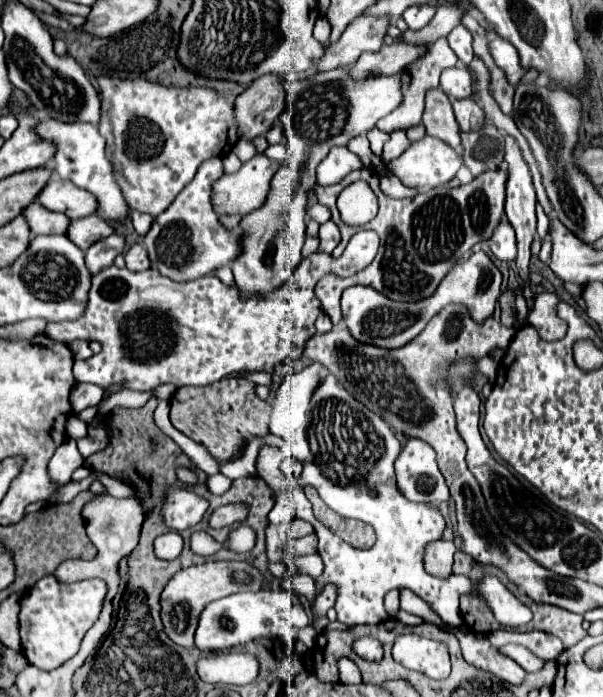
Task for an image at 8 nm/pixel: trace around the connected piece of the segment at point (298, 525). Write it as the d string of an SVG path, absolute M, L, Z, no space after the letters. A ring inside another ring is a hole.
M296 518L296 520L292 522L290 532L288 532L288 540L296 540L296 538L300 538L302 534L310 534L310 532L314 532L314 528L312 528L308 522Z

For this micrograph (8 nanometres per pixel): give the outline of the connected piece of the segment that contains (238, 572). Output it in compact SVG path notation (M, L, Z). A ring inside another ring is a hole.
M206 562L200 566L190 566L190 568L182 568L176 576L172 576L172 580L168 580L168 584L164 586L162 592L162 624L164 624L164 632L168 634L168 638L184 648L192 648L194 646L194 630L196 630L196 620L200 616L200 612L204 610L206 604L210 604L212 600L236 594L236 592L256 592L260 590L264 584L262 574L248 562Z

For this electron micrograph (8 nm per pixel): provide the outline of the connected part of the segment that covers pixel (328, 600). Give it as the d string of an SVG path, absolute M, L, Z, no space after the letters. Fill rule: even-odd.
M326 586L324 592L320 596L316 596L316 600L314 600L314 620L320 618L320 616L326 616L326 612L334 606L334 596L336 596L336 590L332 586Z

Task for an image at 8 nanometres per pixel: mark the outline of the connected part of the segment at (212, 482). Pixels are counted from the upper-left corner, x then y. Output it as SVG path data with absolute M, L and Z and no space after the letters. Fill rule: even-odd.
M222 474L210 476L210 478L206 480L206 486L208 486L208 490L210 490L212 494L216 494L216 496L224 494L224 492L230 488L230 484L232 484L232 480L230 480L230 478L226 478L226 476L222 476Z

